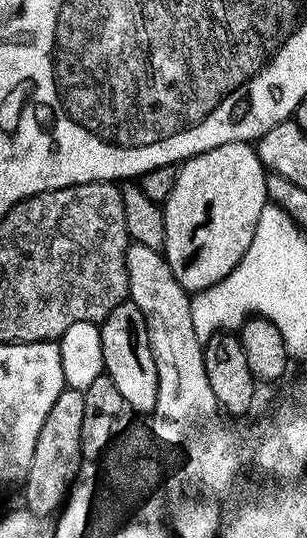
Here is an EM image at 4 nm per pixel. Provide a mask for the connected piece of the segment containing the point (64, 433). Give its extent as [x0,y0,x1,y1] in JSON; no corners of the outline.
[24,387,84,516]

